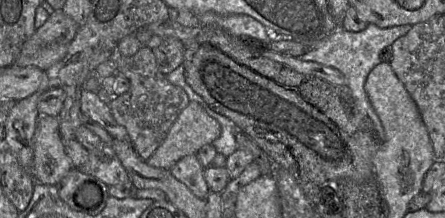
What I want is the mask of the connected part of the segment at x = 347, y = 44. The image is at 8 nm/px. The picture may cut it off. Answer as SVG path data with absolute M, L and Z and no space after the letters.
M374 24L359 32L352 32L338 27L328 38L313 46L304 44L308 50L300 58L305 61L313 61L326 66L333 67L340 71L346 78L346 86L349 89L357 106L370 118L378 138L384 140L384 129L379 117L374 111L368 96L365 92L365 81L370 71L382 61L389 63L391 56L384 59L384 51L390 50L393 42L406 34L412 25L398 25L391 28L380 28Z

